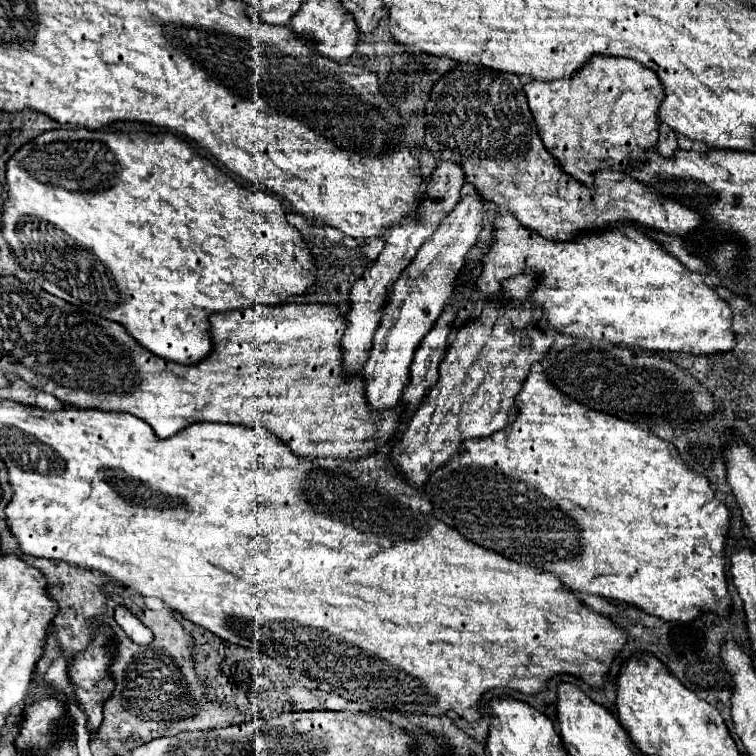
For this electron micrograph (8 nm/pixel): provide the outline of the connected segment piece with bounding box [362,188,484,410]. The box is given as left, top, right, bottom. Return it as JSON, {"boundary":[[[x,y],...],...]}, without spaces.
{"boundary":[[[466,188],[458,206],[440,222],[434,236],[430,236],[404,268],[400,278],[392,284],[380,326],[374,334],[370,356],[362,368],[366,382],[368,404],[376,410],[398,406],[406,382],[410,380],[410,362],[420,340],[436,324],[440,312],[446,308],[454,290],[454,280],[464,266],[468,250],[474,246],[484,220],[482,196],[474,188]]]}

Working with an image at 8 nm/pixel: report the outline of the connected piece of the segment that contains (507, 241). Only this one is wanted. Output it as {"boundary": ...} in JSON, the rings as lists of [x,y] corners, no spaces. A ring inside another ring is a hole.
{"boundary":[[[502,214],[496,218],[494,244],[484,256],[484,270],[478,276],[478,286],[474,286],[474,280],[468,280],[464,288],[474,292],[476,298],[496,296],[502,292],[500,280],[522,274],[524,270],[536,270],[542,274],[532,300],[544,308],[546,316],[550,316],[550,328],[572,338],[589,340],[593,346],[601,348],[608,343],[638,346],[650,352],[688,352],[696,356],[722,354],[736,346],[732,310],[726,300],[722,300],[718,292],[704,282],[700,272],[688,270],[672,254],[668,254],[658,240],[646,236],[646,232],[636,226],[622,224],[602,230],[600,234],[590,232],[588,236],[578,236],[572,242],[558,242],[530,232],[512,214]],[[556,324],[564,324],[564,330]]]}

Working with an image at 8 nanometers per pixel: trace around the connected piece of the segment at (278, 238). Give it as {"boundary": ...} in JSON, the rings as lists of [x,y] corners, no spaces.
{"boundary":[[[52,130],[44,132],[32,142],[24,144],[8,162],[6,166],[6,182],[8,182],[8,200],[4,204],[4,238],[8,240],[14,256],[20,260],[22,268],[28,270],[42,288],[62,298],[68,304],[74,304],[90,314],[114,320],[122,324],[128,334],[148,348],[152,354],[172,360],[176,364],[198,364],[212,352],[212,338],[210,338],[210,314],[216,312],[230,312],[250,308],[254,304],[286,304],[292,296],[306,294],[306,290],[314,284],[314,256],[308,248],[302,234],[288,224],[284,206],[280,198],[270,192],[250,192],[238,186],[228,174],[224,174],[218,166],[214,166],[208,158],[200,156],[188,142],[174,134],[128,134],[118,132],[94,132],[86,130]]]}

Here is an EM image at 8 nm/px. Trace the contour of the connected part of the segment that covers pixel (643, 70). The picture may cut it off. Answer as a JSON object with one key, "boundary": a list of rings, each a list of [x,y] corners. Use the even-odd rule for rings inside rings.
{"boundary":[[[592,56],[572,80],[532,80],[524,92],[546,150],[582,184],[592,186],[594,174],[602,168],[638,170],[646,152],[658,144],[658,108],[664,100],[664,86],[654,70],[640,62]]]}

